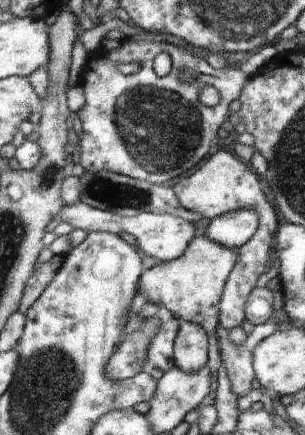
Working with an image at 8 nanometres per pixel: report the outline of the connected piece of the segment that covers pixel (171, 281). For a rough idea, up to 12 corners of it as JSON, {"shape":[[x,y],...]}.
{"shape":[[205,235],[146,268],[138,288],[208,338],[211,389],[222,364],[219,301],[237,250]]}

